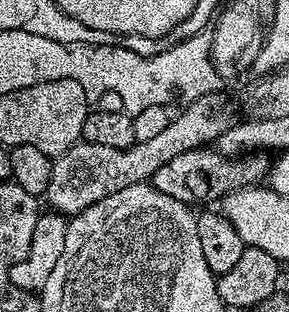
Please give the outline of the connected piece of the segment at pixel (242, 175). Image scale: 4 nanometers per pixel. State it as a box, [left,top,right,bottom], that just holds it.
[150,148,270,208]

